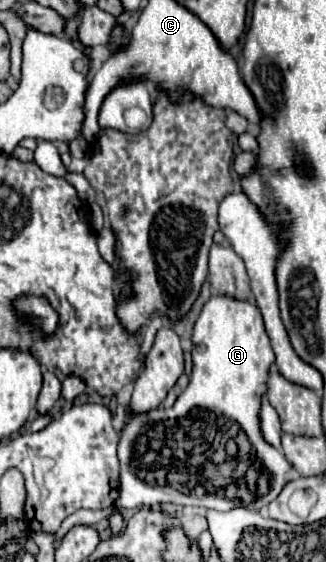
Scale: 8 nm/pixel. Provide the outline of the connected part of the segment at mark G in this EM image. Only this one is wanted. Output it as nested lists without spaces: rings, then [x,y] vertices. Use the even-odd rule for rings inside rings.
[[[215,294],[203,306],[201,316],[193,328],[193,374],[185,392],[177,398],[171,410],[165,414],[131,412],[125,414],[125,428],[119,438],[119,460],[121,460],[121,486],[117,508],[139,508],[143,504],[179,504],[179,506],[203,506],[225,512],[225,508],[243,506],[251,510],[261,510],[269,506],[285,488],[287,472],[291,464],[281,450],[269,446],[261,438],[259,430],[259,406],[265,394],[265,380],[275,354],[265,332],[265,322],[261,310],[251,300],[237,300],[225,294]],[[253,460],[261,460],[271,474],[269,486],[259,490],[257,472]]]

